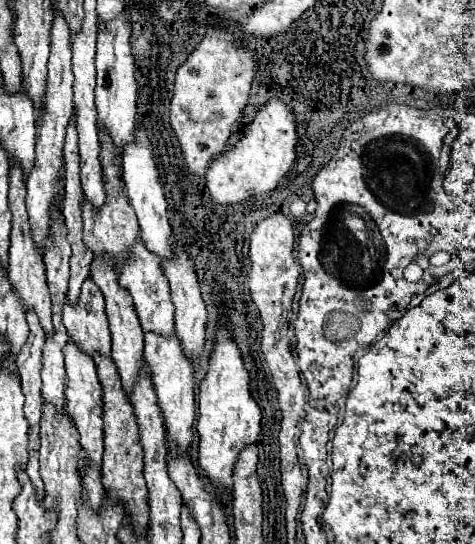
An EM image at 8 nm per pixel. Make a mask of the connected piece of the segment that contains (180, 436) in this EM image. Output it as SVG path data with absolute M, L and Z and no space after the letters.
M154 333L144 335L144 359L150 369L150 379L152 387L156 393L156 403L160 407L162 419L164 419L164 429L166 429L166 441L168 449L170 445L176 445L180 453L186 453L192 445L192 423L194 423L194 371L188 359L184 357L180 343L176 337L160 337Z

